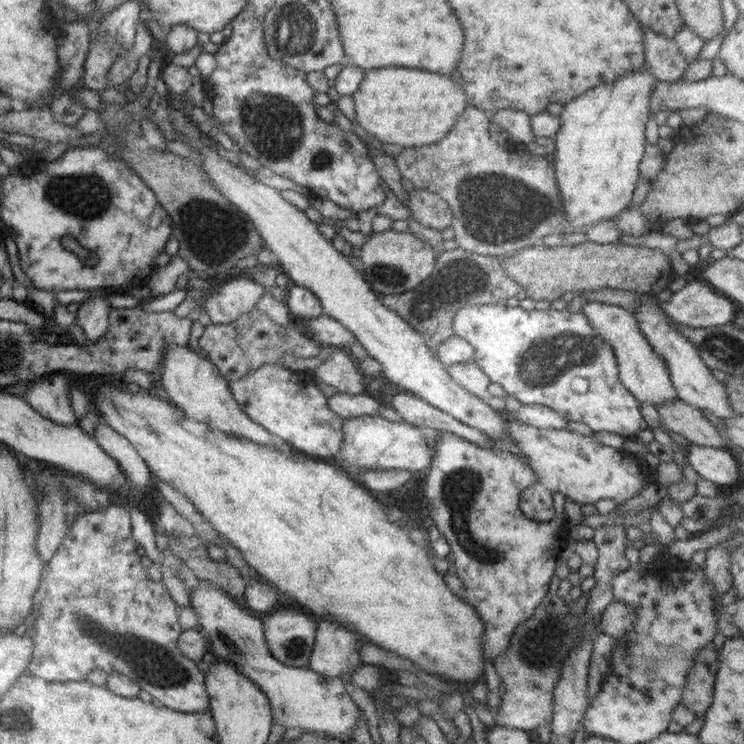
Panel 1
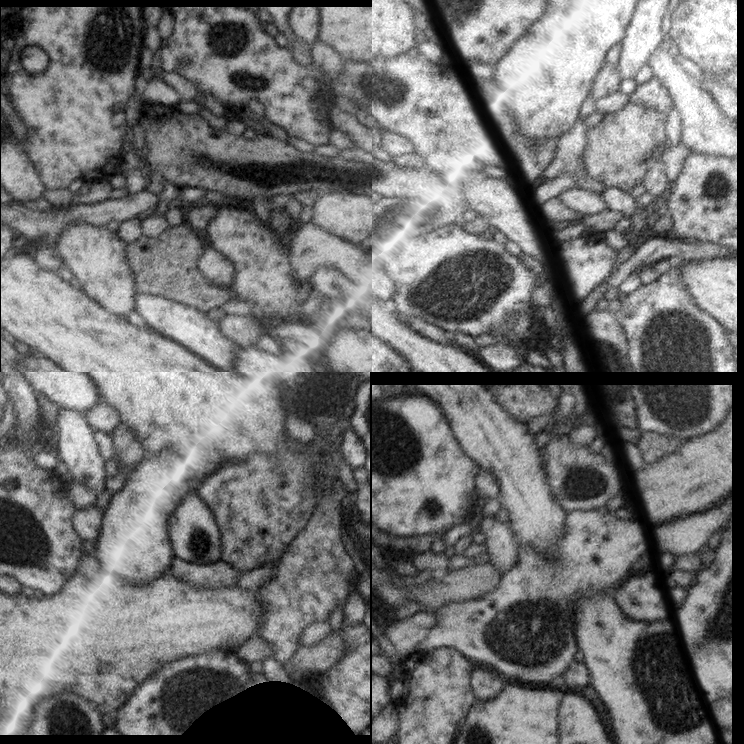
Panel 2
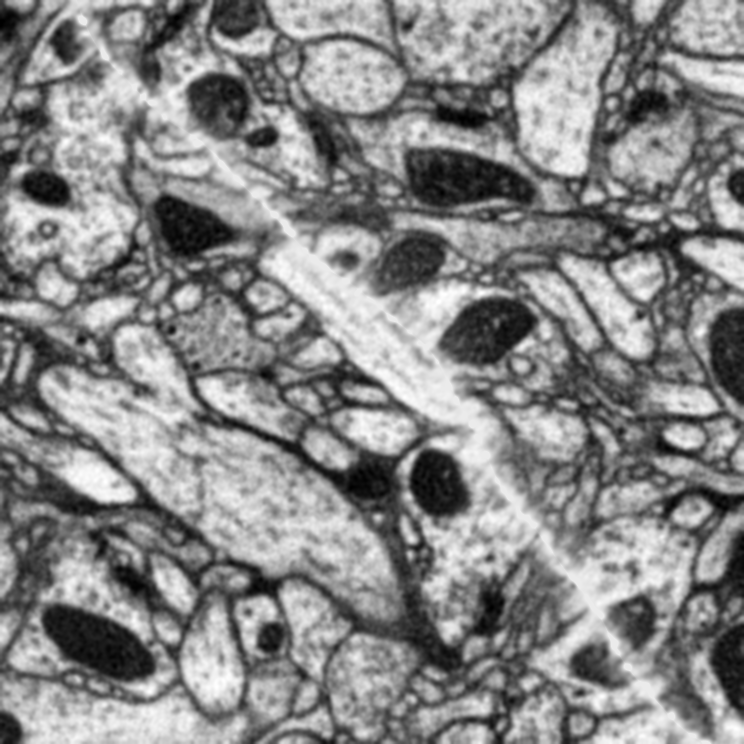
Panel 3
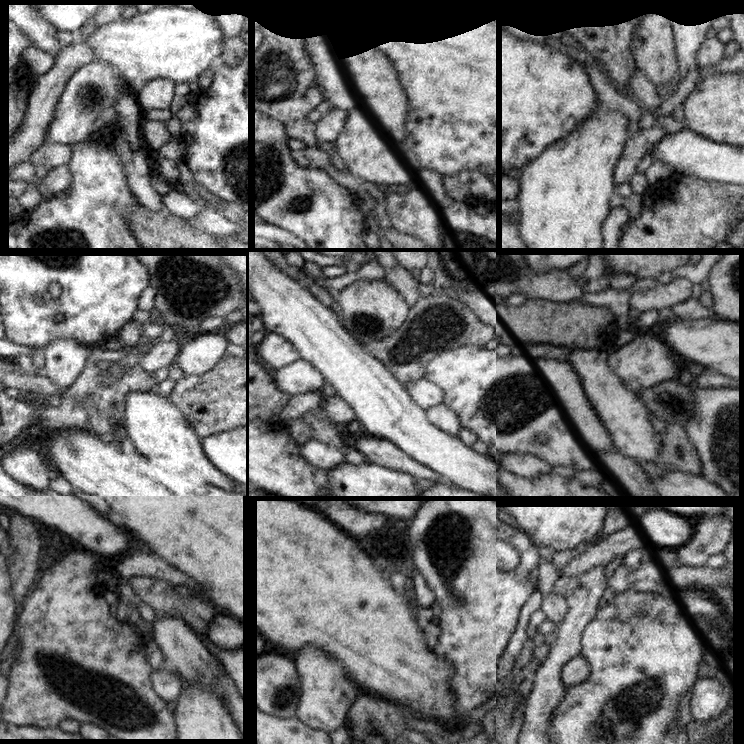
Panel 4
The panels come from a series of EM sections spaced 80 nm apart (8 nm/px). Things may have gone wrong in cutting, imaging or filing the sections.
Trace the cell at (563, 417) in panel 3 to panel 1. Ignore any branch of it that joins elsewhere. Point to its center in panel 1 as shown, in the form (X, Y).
(580, 467)

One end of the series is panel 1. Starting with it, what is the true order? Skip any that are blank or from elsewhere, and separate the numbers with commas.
1, 4, 3, 2

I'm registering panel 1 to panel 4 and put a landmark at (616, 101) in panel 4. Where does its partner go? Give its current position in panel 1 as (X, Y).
(654, 42)

